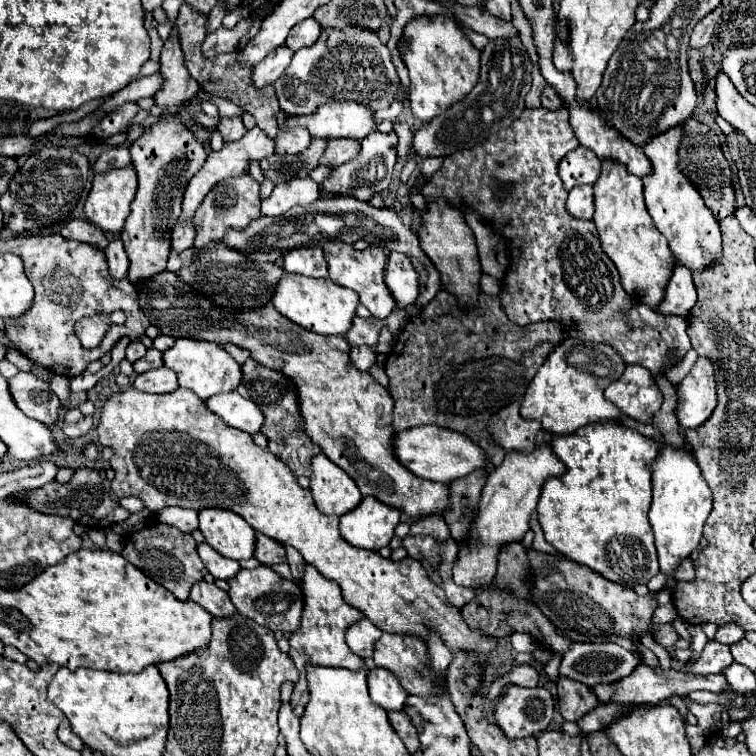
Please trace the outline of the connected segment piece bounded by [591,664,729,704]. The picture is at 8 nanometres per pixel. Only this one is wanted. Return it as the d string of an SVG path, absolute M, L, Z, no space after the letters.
M639 664L629 676L615 680L611 684L597 684L591 690L599 698L599 702L621 702L621 704L659 704L665 702L669 696L687 696L693 690L709 690L709 692L725 692L729 688L723 674L711 674L711 676L695 676L695 674L683 674L679 670L663 670L653 668L647 664Z

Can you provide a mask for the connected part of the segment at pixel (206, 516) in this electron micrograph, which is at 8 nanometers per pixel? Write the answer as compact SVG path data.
M205 508L197 512L197 516L205 542L221 556L233 560L245 560L253 556L255 530L241 520L241 516L217 508Z

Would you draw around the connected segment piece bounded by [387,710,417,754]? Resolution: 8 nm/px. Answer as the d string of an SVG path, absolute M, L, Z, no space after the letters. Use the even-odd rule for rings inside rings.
M399 710L399 712L387 712L387 718L389 718L393 730L395 730L395 732L399 734L399 738L403 740L405 748L413 754L413 752L417 750L417 730L413 728L409 716L405 716L405 712Z

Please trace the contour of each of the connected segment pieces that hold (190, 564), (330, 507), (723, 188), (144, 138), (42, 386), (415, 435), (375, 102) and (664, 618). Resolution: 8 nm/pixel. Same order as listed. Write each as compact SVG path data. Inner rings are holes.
M153 520L147 528L141 528L133 534L129 534L121 556L125 560L129 560L131 564L135 564L139 570L143 570L145 576L149 576L157 584L165 586L181 602L189 600L191 586L195 582L203 580L203 576L207 572L197 556L195 540L191 538L191 534L185 534L177 528L169 528L157 520Z
M317 454L311 458L311 484L309 490L315 498L317 508L323 514L343 516L361 502L361 492L357 484L349 478L345 470L333 464L327 456Z
M689 118L683 124L685 130L685 138L681 142L679 148L679 166L685 172L685 176L697 186L697 190L701 192L701 196L705 198L705 204L711 208L713 216L717 220L721 220L723 216L735 214L735 192L731 186L731 168L729 162L725 160L721 148L719 148L719 138L701 122Z
M173 28L171 38L165 42L161 52L161 78L163 86L153 96L155 104L163 110L159 122L147 128L133 144L133 168L139 178L137 196L131 204L131 214L125 220L121 230L121 240L125 244L125 252L129 256L129 280L137 284L145 276L155 276L165 270L169 250L171 250L171 232L181 214L183 192L189 180L201 170L205 162L205 146L193 136L193 132L183 124L179 112L189 106L189 102L197 96L197 82L189 76L183 64L183 52L177 44L177 30Z
M19 372L15 378L7 380L9 394L15 406L29 418L43 424L53 424L59 412L59 398L49 388L49 384L37 380L29 372Z
M415 426L401 432L395 432L393 436L393 454L409 472L413 472L419 478L449 484L449 480L455 480L457 476L467 476L469 472L477 468L485 468L487 460L481 448L473 444L465 434L457 434L453 430L437 428L437 426Z
M357 24L345 26L345 28L321 28L321 36L317 38L315 44L301 48L293 54L289 68L275 82L275 90L277 90L277 100L281 104L281 110L289 112L289 114L299 114L299 116L309 116L327 102L347 102L349 100L349 102L369 106L371 110L389 108L397 98L401 102L407 102L407 90L397 76L395 64L391 62L389 48L385 44L381 44L377 32L357 26Z
M672 602L658 607L652 617L652 626L672 623L678 616L677 610Z

